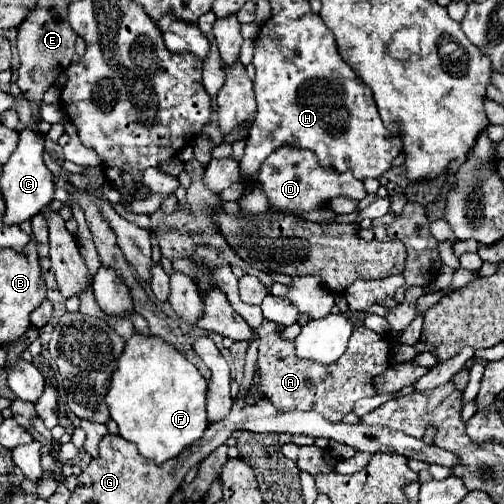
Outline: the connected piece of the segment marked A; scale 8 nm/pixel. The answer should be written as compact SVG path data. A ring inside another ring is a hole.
M357 326L351 334L345 354L337 362L321 366L309 360L299 360L293 352L293 342L283 340L277 332L273 332L263 336L259 344L257 366L261 370L261 390L278 411L315 410L323 414L329 422L337 424L347 412L351 412L353 404L359 398L375 394L375 390L371 388L371 380L379 372L383 372L383 368L389 366L387 354L389 354L387 336Z

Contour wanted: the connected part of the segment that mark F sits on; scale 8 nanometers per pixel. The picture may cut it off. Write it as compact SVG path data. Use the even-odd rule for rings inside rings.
M133 334L117 360L117 370L109 378L105 402L109 406L111 418L119 424L119 434L137 444L141 456L161 464L169 458L181 454L181 450L195 440L199 440L207 428L207 414L205 414L205 394L207 394L207 380L201 372L171 344L167 344L159 336L145 336Z

